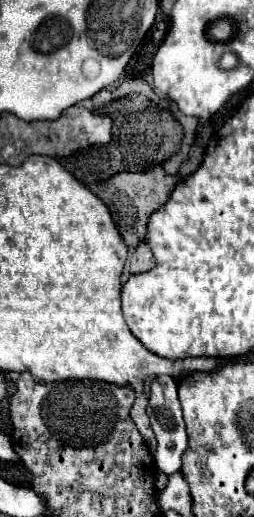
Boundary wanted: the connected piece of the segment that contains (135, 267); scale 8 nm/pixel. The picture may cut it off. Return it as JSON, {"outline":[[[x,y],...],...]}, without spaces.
{"outline":[[[142,242],[142,244],[134,250],[134,254],[132,254],[132,258],[130,258],[130,272],[132,272],[132,274],[148,272],[154,264],[156,264],[156,260],[154,260],[150,248],[148,248],[148,242]]]}

